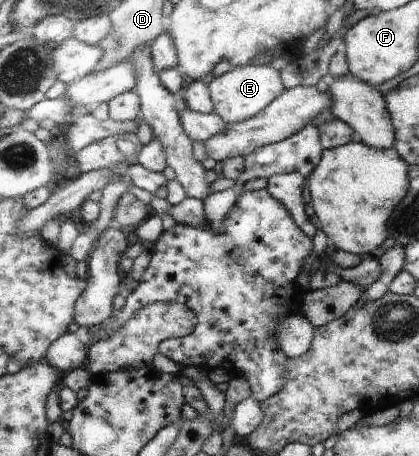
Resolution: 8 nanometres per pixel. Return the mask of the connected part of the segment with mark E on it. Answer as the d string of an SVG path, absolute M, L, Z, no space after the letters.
M276 64L237 66L213 78L208 85L214 102L214 111L229 124L245 122L256 117L286 91L284 79L281 78Z

